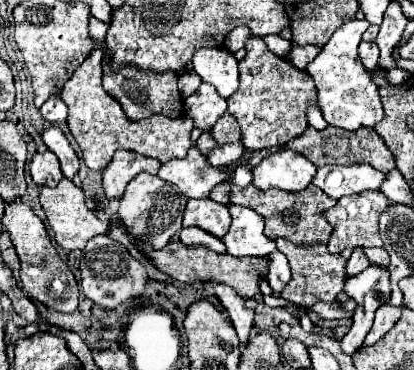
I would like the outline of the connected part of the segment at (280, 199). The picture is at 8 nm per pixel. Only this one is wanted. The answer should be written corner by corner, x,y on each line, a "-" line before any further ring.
249,184
247,188
237,188
233,186
231,190
231,202
233,204
241,204
241,206
249,206
255,212
259,212
265,218
265,236
269,238
287,238
293,244
301,244
301,246
309,246
309,244
327,244
329,236
331,236
331,226
329,222
323,218
323,210
331,208
335,204
333,198
329,198
325,192
321,192
315,184
309,184
307,190
301,192
281,192
281,190
259,190
253,184

